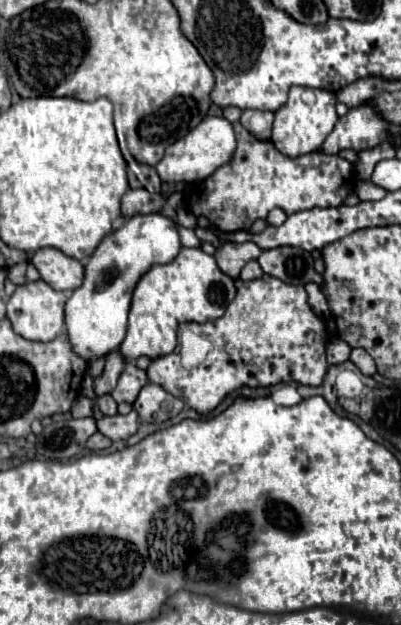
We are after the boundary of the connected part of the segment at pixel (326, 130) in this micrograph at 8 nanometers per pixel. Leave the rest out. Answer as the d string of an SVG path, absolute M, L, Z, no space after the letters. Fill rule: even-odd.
M293 86L293 88L289 90L289 98L287 98L287 102L285 102L277 112L275 112L271 142L277 146L277 150L281 150L281 154L289 154L289 158L297 158L297 156L301 156L301 154L309 154L309 152L313 152L313 150L321 150L321 146L323 146L325 138L331 134L331 130L333 130L335 122L339 120L337 112L335 112L335 100L337 100L337 98L335 98L335 94L333 94L333 92L302 86ZM305 89L313 90L315 98L317 98L315 102L301 100L301 94L303 94Z

